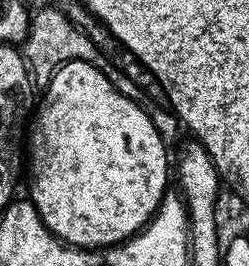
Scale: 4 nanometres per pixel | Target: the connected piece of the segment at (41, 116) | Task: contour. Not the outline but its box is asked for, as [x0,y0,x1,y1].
[29,60,168,250]

